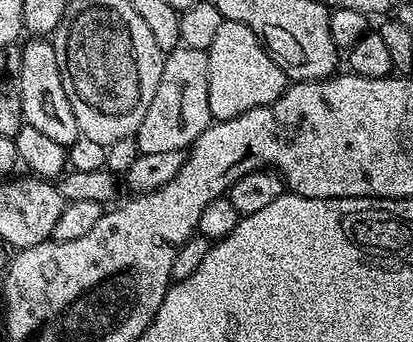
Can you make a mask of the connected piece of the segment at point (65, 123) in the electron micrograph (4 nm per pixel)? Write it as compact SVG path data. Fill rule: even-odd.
M31 37L26 41L28 43L22 44L21 47L21 69L19 70L23 122L26 126L40 131L42 135L57 141L57 145L71 147L81 136L77 117L73 117L73 105L69 105L69 97L61 81L61 69L57 65L55 44L47 37Z

